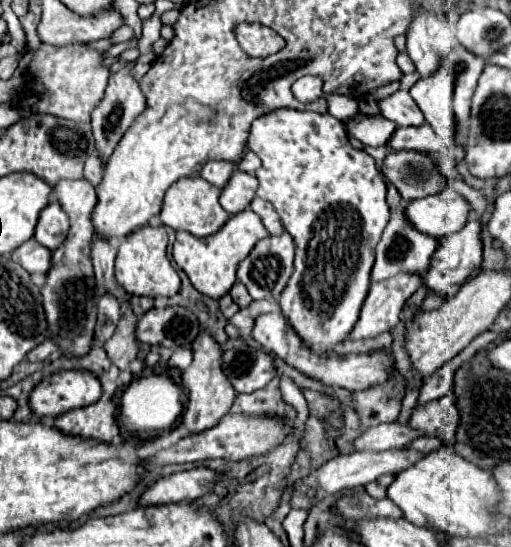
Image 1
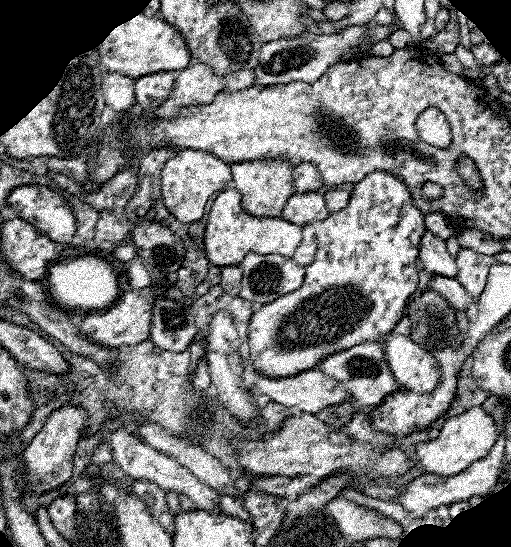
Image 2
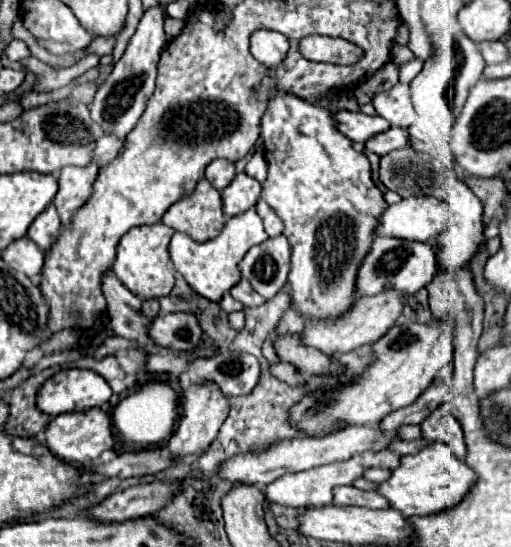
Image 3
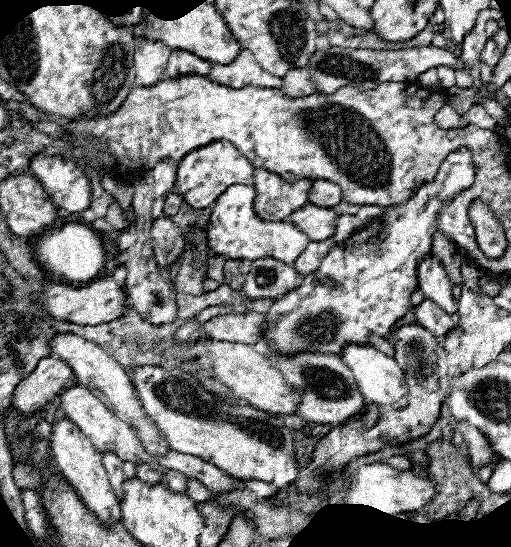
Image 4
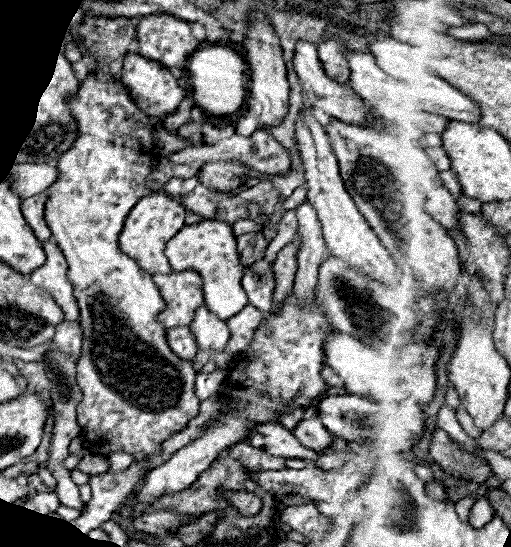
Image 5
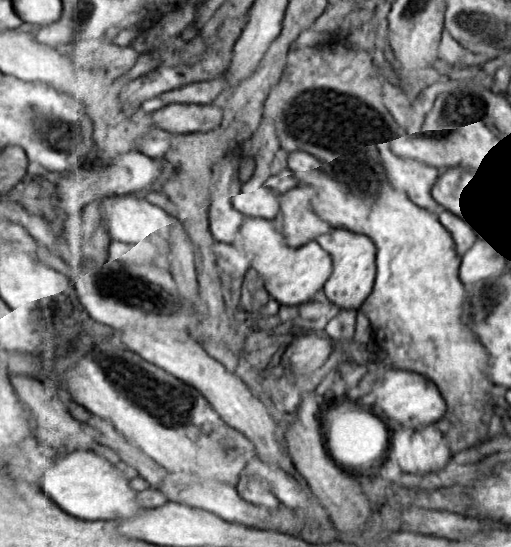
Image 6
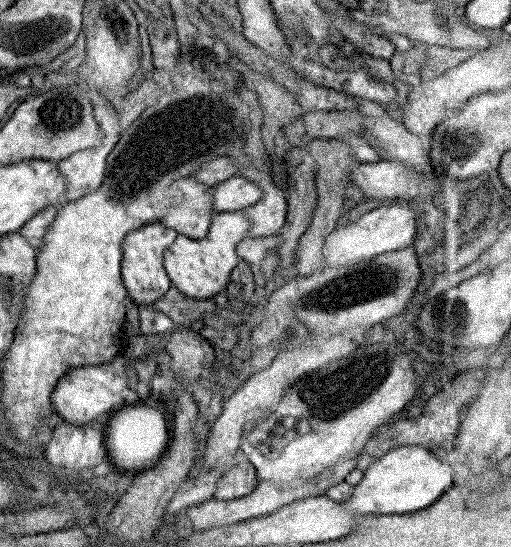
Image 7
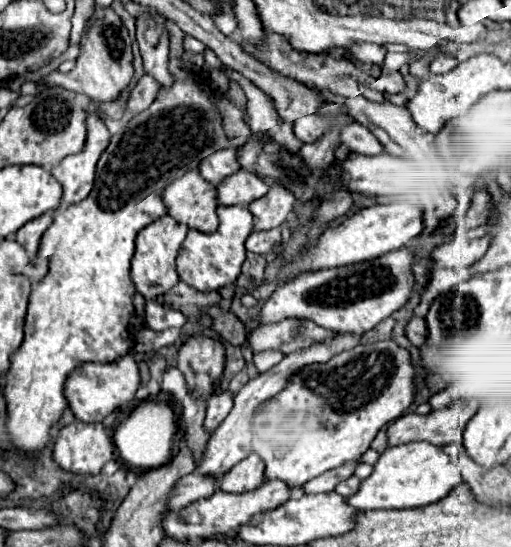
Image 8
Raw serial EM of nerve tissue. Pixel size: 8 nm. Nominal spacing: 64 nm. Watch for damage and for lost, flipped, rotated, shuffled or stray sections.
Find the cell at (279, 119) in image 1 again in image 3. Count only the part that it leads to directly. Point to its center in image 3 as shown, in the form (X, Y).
(323, 190)

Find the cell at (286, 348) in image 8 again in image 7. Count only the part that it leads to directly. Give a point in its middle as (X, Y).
(283, 332)

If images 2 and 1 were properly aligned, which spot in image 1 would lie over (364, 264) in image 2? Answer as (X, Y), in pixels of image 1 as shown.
(320, 186)

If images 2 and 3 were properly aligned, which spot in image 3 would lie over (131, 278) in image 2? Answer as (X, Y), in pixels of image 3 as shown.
(177, 370)

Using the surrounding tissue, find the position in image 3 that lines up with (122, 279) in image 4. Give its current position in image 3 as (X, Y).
(192, 391)

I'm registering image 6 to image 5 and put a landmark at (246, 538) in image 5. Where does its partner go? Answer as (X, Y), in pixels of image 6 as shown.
(162, 17)

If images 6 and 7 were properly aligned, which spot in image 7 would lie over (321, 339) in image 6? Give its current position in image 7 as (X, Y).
(173, 333)

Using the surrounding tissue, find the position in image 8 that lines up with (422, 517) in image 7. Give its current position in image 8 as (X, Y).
(432, 511)

